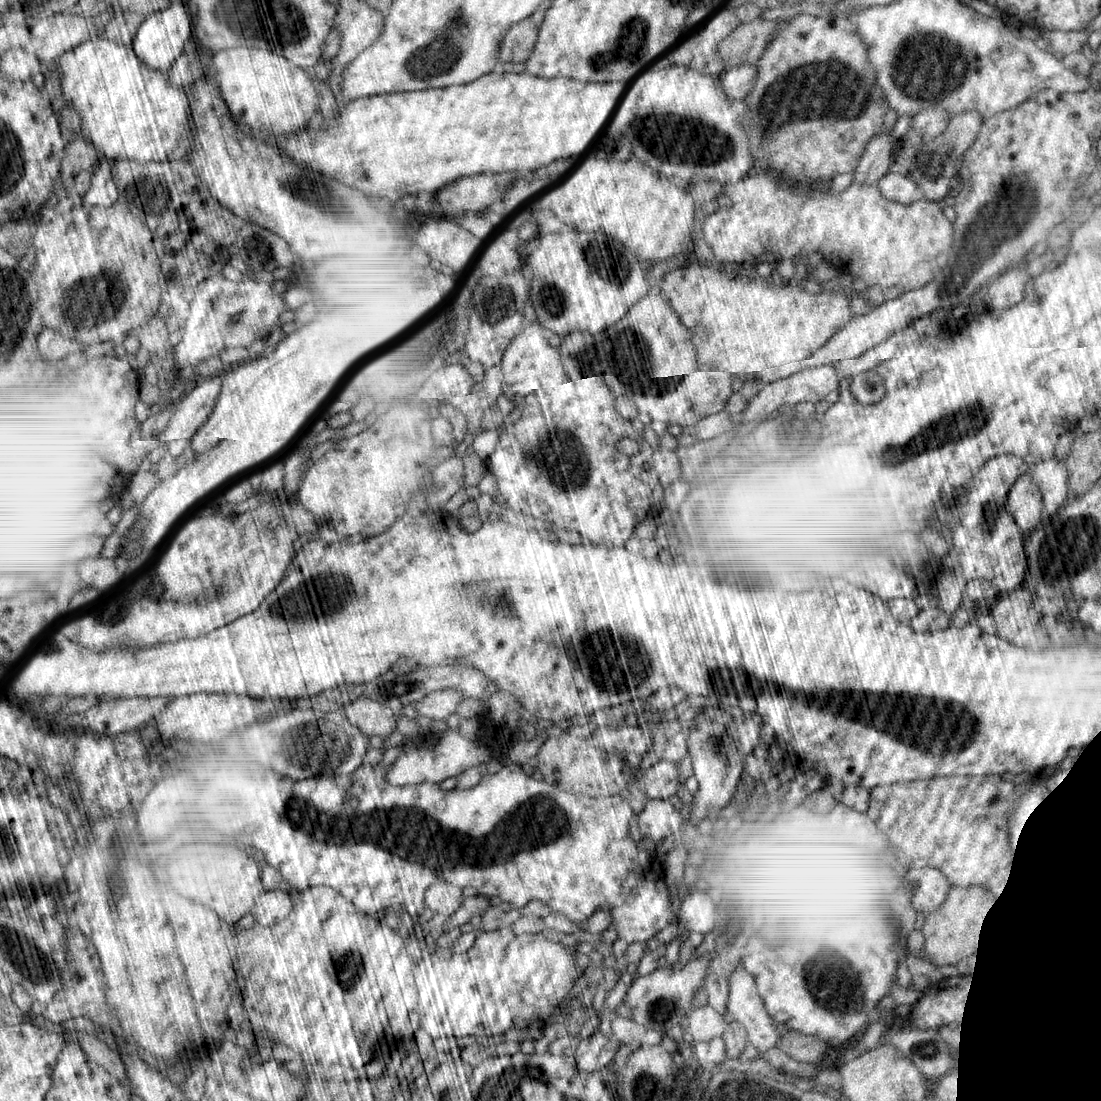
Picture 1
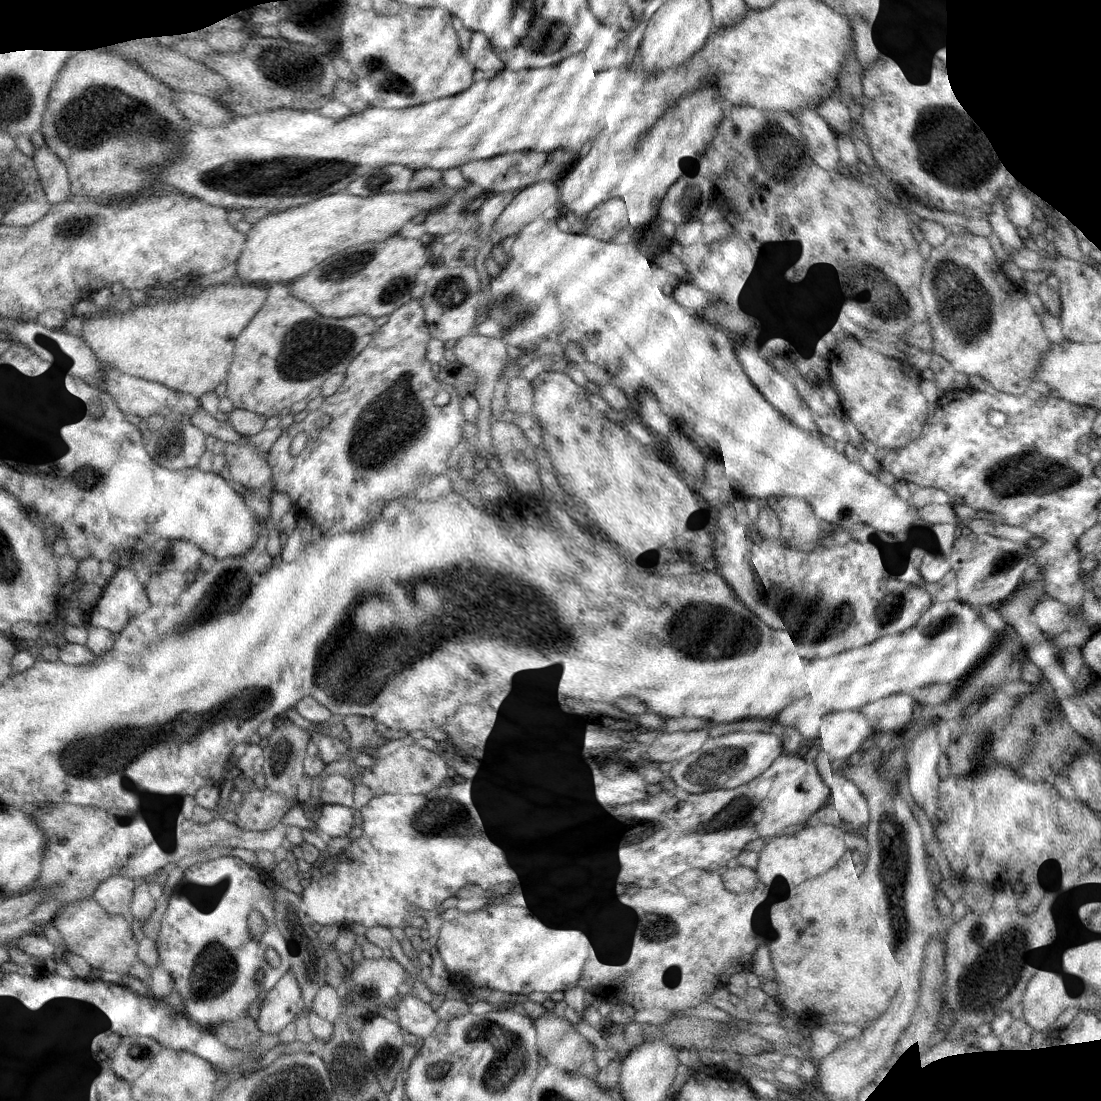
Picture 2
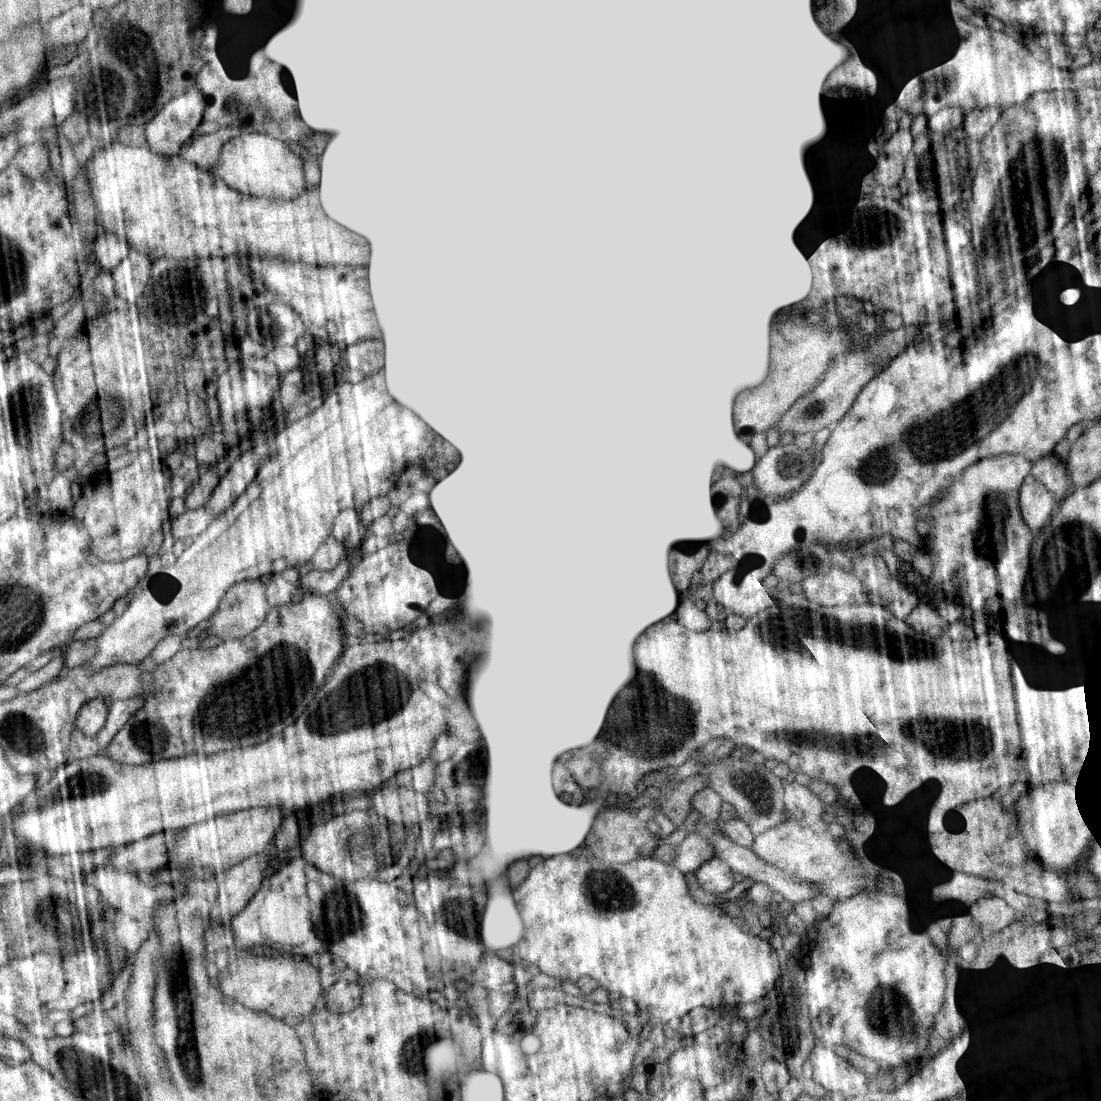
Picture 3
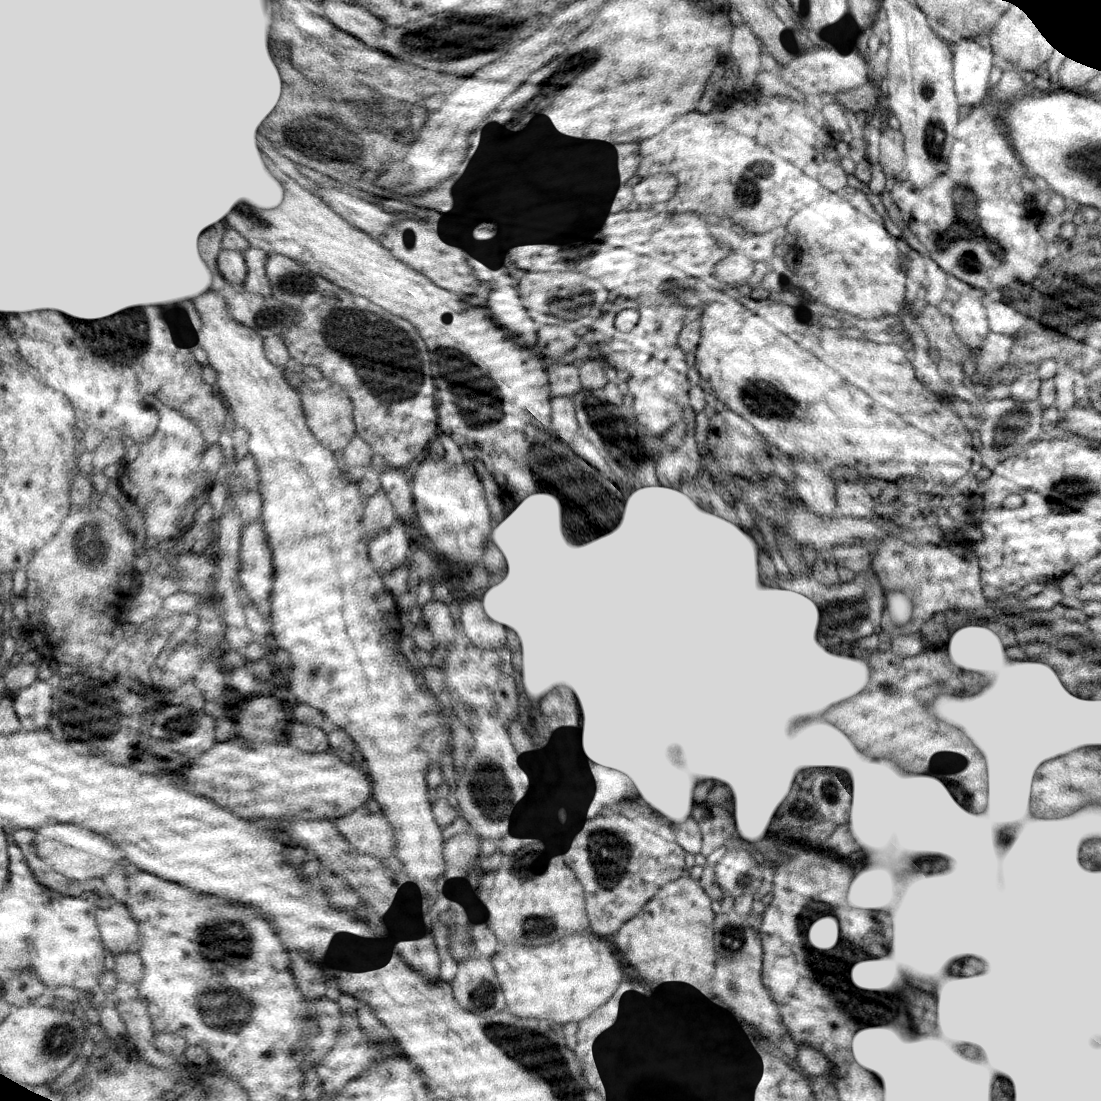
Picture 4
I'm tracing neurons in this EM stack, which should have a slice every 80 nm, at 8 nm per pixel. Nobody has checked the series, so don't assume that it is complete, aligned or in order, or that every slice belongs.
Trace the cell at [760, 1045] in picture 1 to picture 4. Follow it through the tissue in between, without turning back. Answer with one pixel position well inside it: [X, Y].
[1089, 423]

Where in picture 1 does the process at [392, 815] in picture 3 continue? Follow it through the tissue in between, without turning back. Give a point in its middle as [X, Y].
[372, 717]

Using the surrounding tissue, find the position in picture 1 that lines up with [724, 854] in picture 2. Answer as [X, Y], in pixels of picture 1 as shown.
[294, 866]

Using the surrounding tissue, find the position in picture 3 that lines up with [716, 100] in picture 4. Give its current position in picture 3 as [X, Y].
[324, 1095]

